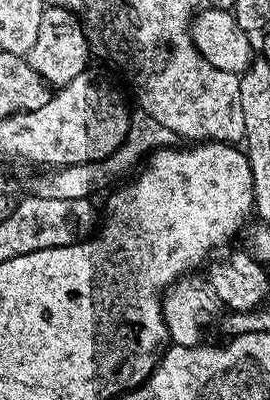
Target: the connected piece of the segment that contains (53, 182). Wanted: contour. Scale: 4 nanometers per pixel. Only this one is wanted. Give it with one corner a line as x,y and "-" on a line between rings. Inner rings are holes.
140,114
138,116
140,117
137,119
135,117
131,121
129,132
124,138
123,144
110,157
101,159
97,163
59,167
50,173
46,173
50,175
44,174
34,179
32,188
30,188
31,193
40,198
82,199
91,197
92,191
105,184
107,176
122,174
140,160
142,162
152,151
171,147
177,141
178,136
170,132
164,125
158,124
145,115

